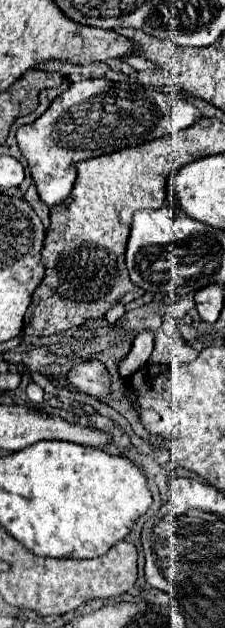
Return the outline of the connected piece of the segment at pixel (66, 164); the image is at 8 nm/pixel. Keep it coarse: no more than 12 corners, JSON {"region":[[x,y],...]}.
{"region":[[87,79],[17,129],[39,199],[75,165],[203,119],[183,97]]}

